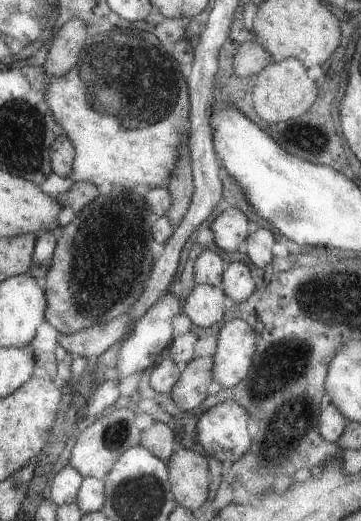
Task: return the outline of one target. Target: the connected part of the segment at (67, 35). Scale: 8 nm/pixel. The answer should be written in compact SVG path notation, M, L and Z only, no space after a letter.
M71 17L52 32L53 39L42 64L42 69L51 77L65 75L77 63L87 37L87 25L83 19Z

